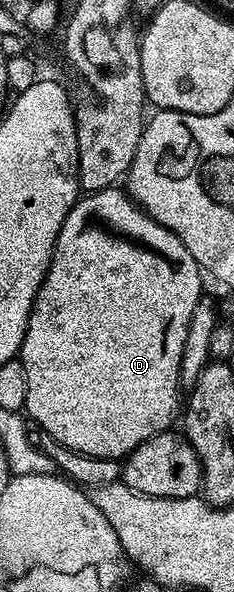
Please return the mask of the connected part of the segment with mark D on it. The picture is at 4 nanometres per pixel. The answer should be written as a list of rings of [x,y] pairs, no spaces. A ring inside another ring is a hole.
[[[119,186],[108,187],[104,191],[93,191],[77,199],[56,238],[52,260],[36,294],[26,325],[26,337],[20,346],[18,358],[26,369],[24,411],[27,418],[35,426],[46,429],[46,433],[50,433],[54,441],[62,441],[62,445],[78,453],[107,459],[123,460],[148,438],[167,432],[173,426],[171,423],[175,419],[177,422],[182,411],[180,385],[182,347],[186,345],[186,329],[190,329],[190,316],[194,314],[194,305],[198,305],[202,294],[200,275],[202,276],[202,268],[194,261],[194,257],[190,257],[190,249],[182,245],[182,241],[174,232],[158,225],[158,221],[154,221],[141,207],[138,207],[127,190]]]

